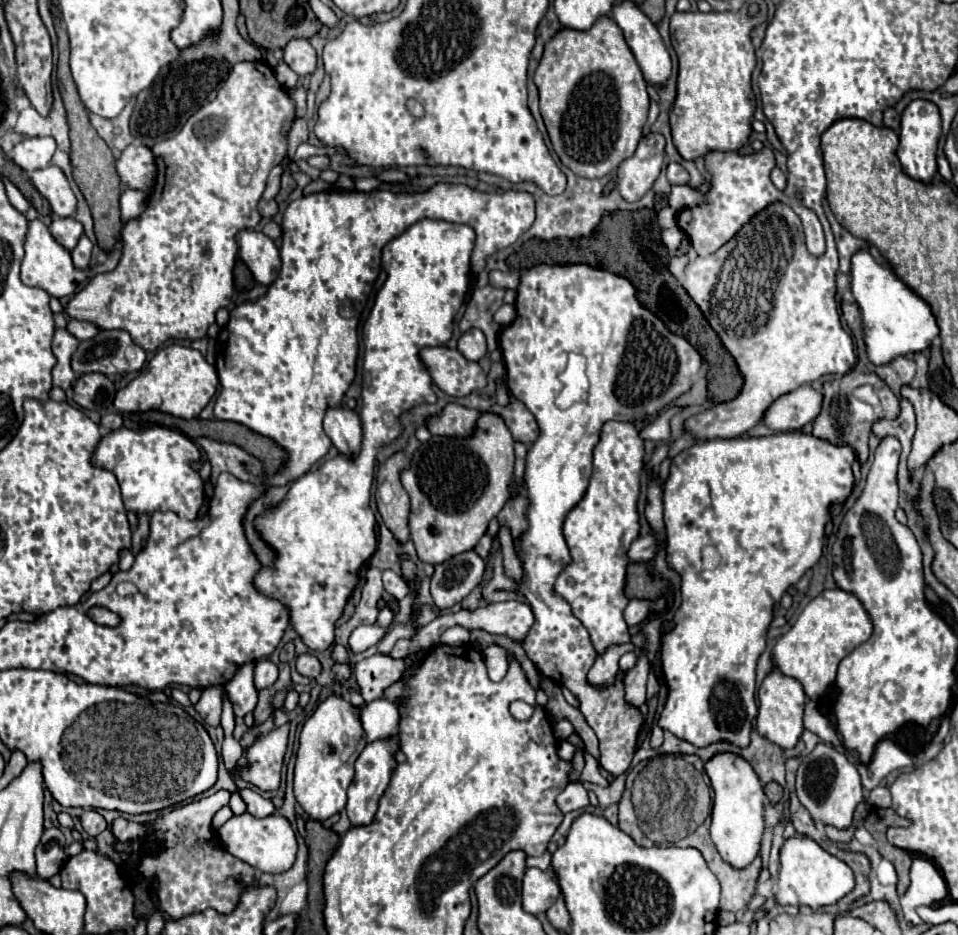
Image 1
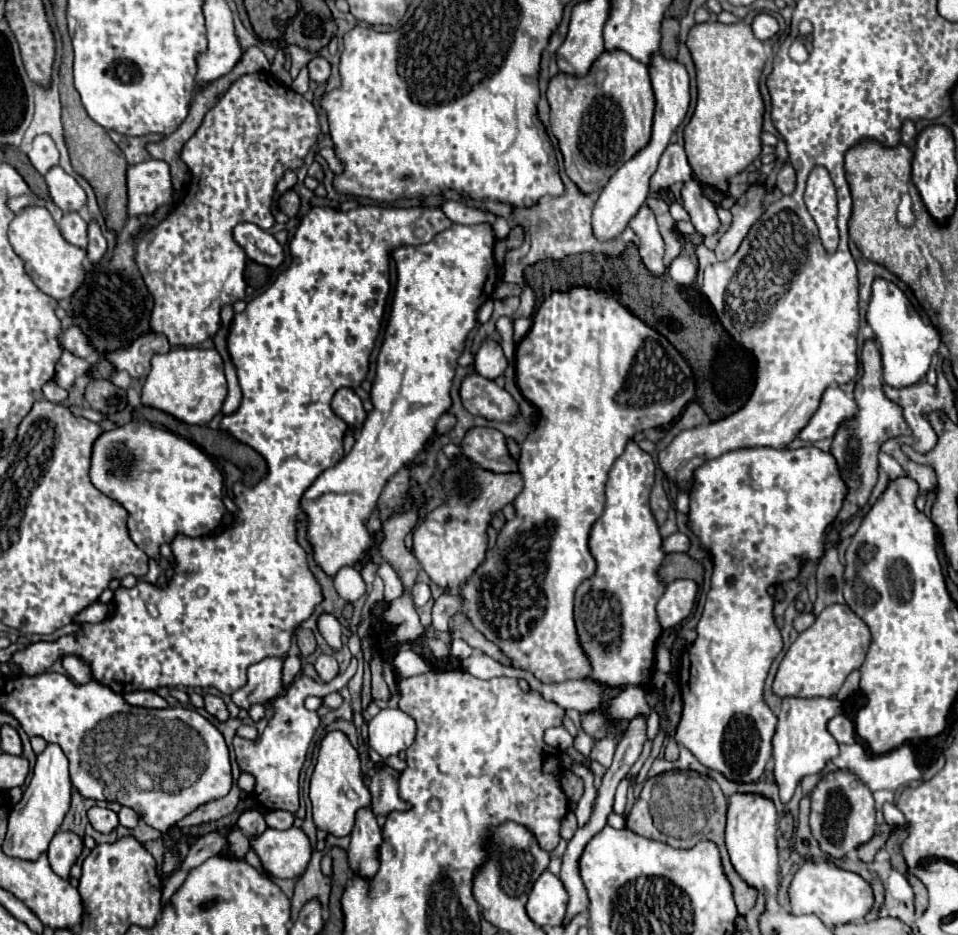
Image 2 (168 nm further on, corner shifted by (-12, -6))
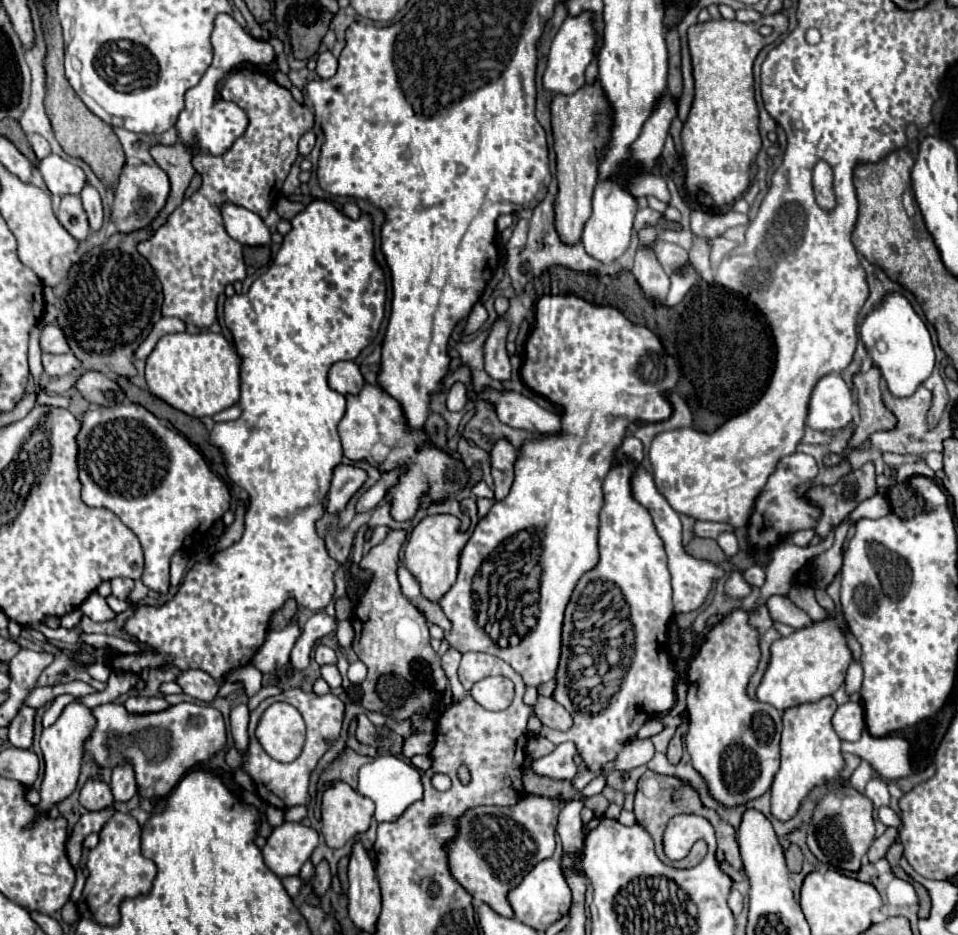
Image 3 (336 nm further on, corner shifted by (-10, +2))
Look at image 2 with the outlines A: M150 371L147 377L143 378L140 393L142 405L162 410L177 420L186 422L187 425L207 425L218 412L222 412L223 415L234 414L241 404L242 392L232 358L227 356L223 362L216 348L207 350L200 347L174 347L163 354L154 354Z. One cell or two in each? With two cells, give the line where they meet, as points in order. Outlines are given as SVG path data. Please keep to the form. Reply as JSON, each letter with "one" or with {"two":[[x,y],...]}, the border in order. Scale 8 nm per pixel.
{"A":{"two":[[224,362],[223,370],[227,382],[227,394],[221,407],[222,411]]}}

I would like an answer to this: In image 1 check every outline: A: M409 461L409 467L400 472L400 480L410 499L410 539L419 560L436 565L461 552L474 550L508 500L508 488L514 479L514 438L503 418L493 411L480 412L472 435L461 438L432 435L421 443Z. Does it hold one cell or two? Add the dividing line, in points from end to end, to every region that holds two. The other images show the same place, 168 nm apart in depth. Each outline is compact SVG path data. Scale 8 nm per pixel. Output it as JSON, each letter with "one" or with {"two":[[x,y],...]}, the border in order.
{"A":"one"}

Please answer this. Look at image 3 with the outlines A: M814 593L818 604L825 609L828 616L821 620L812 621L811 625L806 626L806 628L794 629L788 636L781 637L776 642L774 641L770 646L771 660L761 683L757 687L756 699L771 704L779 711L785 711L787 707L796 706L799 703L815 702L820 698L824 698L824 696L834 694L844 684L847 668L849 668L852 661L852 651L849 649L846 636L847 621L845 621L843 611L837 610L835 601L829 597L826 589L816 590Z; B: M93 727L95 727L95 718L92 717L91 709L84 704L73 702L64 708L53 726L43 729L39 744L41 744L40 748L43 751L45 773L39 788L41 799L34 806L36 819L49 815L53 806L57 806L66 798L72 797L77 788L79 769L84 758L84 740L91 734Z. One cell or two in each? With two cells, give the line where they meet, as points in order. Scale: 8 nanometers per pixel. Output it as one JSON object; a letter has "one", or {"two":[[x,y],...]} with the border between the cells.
{"A":"one","B":"one"}

